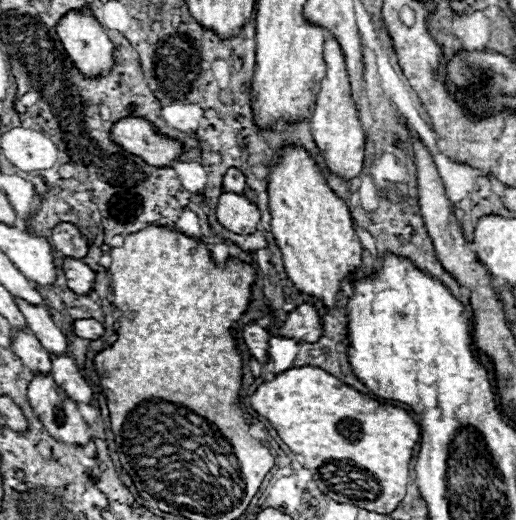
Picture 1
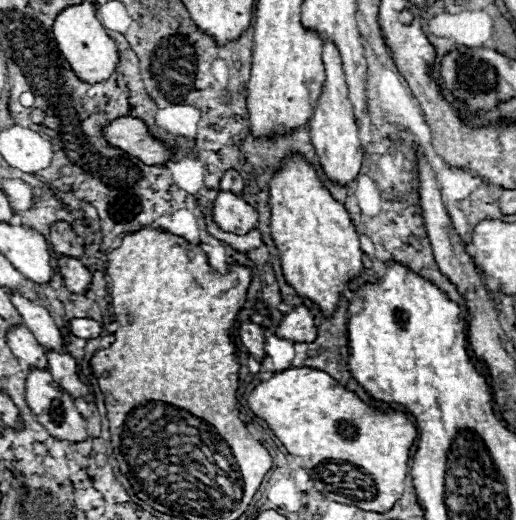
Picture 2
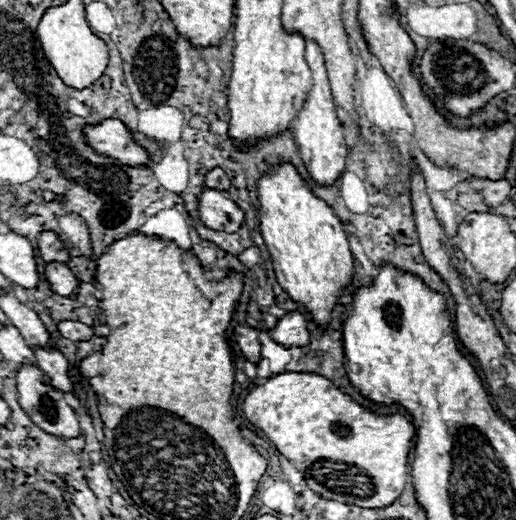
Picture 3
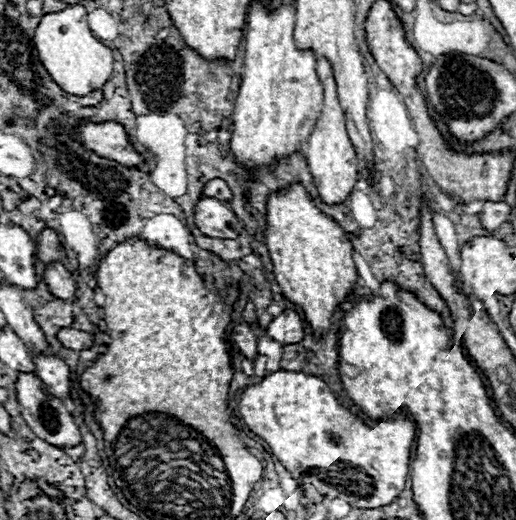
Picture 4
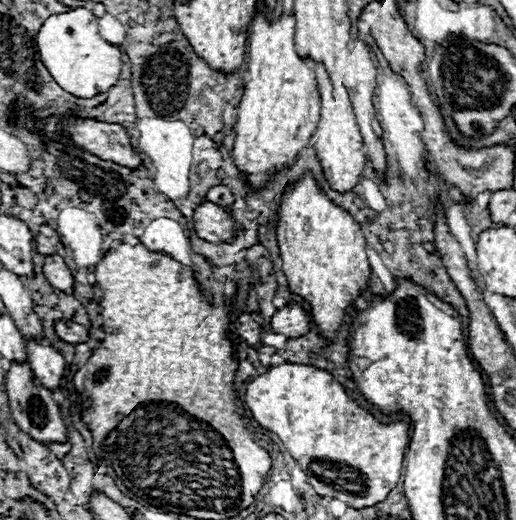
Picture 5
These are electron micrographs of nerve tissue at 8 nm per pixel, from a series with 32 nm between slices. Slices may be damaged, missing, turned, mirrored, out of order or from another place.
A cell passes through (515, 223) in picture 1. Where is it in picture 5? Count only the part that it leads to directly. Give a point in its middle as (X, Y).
(509, 269)

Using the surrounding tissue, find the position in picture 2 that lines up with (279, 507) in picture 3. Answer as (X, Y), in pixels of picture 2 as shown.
(283, 505)

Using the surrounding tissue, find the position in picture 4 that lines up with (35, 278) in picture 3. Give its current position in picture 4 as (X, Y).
(38, 281)

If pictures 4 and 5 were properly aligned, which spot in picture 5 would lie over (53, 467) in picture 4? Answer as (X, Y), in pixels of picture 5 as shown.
(39, 466)

